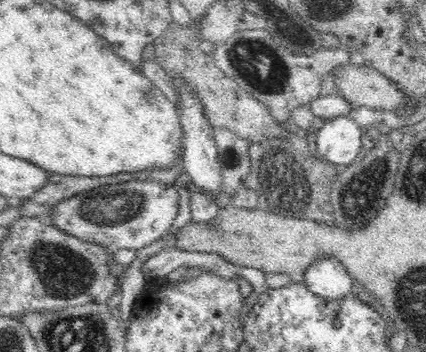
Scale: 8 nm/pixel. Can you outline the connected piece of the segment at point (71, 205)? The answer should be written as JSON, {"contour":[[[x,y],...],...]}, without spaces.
{"contour":[[[142,180],[100,185],[62,199],[51,207],[48,220],[58,231],[108,250],[137,250],[170,236],[169,228],[178,214],[178,189],[172,185]]]}

